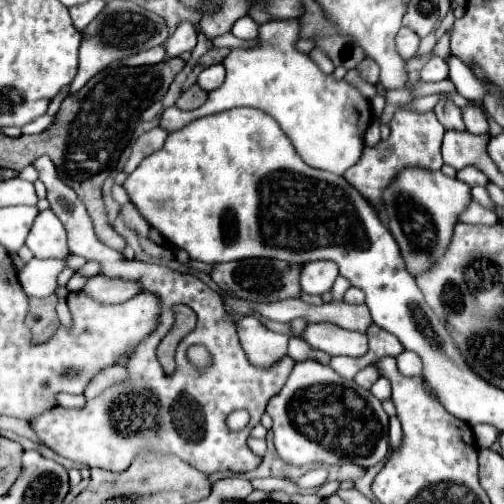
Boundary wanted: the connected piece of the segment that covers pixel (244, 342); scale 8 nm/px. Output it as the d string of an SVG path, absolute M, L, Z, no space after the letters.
M254 316L238 320L238 336L240 336L240 346L248 356L248 362L258 368L274 366L286 356L288 336L266 328Z

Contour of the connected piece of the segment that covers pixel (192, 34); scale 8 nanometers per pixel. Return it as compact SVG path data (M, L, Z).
M182 22L176 28L176 32L170 36L170 40L164 42L166 58L180 56L182 52L190 52L190 50L194 50L194 46L196 46L196 30L194 30L192 24Z

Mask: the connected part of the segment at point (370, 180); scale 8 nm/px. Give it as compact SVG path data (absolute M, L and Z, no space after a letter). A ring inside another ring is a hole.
M400 108L390 120L390 136L388 140L380 140L376 146L364 146L362 158L356 166L344 172L348 184L352 184L364 200L368 200L378 212L384 210L384 188L400 174L404 168L424 168L424 170L440 170L444 166L440 146L444 136L444 126L438 122L434 112L414 112L408 108Z

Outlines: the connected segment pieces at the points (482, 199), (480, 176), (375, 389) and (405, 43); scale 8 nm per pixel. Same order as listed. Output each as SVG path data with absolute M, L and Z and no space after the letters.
M473 187L471 190L473 200L477 201L486 208L495 209L495 204L489 197L486 187Z
M474 166L462 168L456 178L462 180L462 182L466 182L468 186L488 186L488 182L490 182L488 176L484 176L484 172L480 172L480 170L474 168Z
M378 378L378 380L372 384L370 392L372 392L372 394L378 398L378 400L390 398L390 382L388 382L386 378Z
M402 26L400 32L396 34L396 50L400 52L400 58L404 58L404 60L414 56L414 52L418 50L418 44L420 44L420 38L410 28Z

